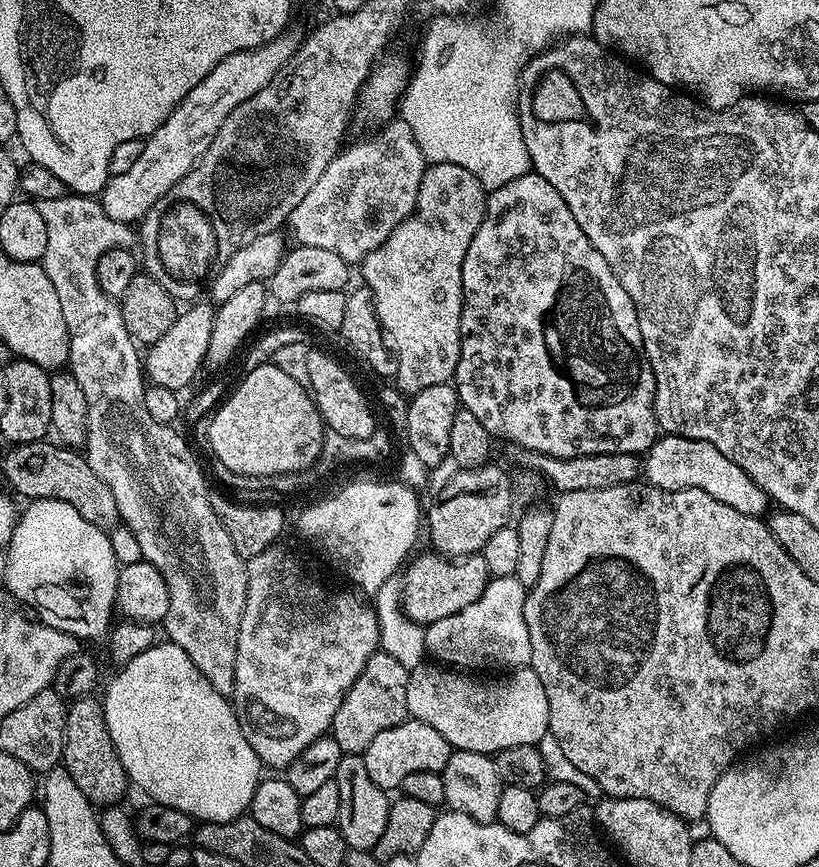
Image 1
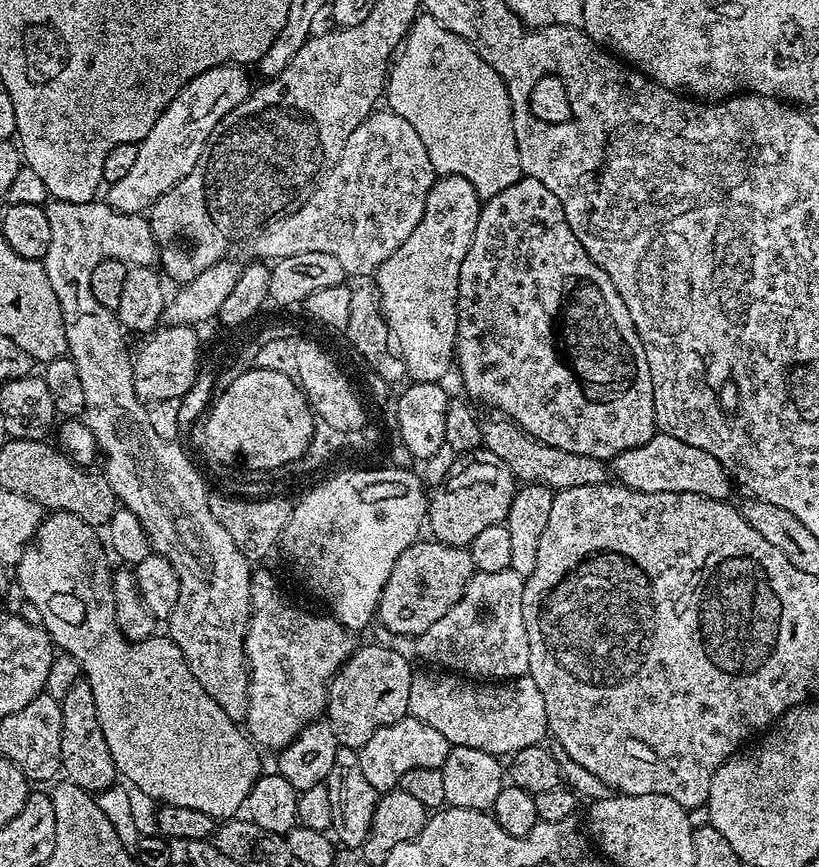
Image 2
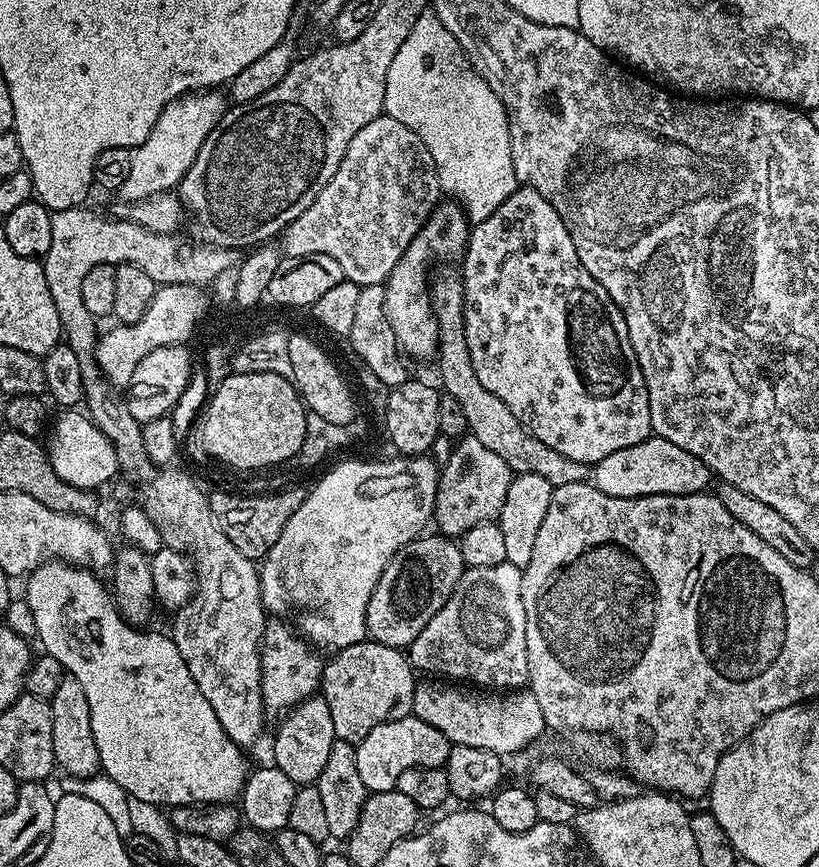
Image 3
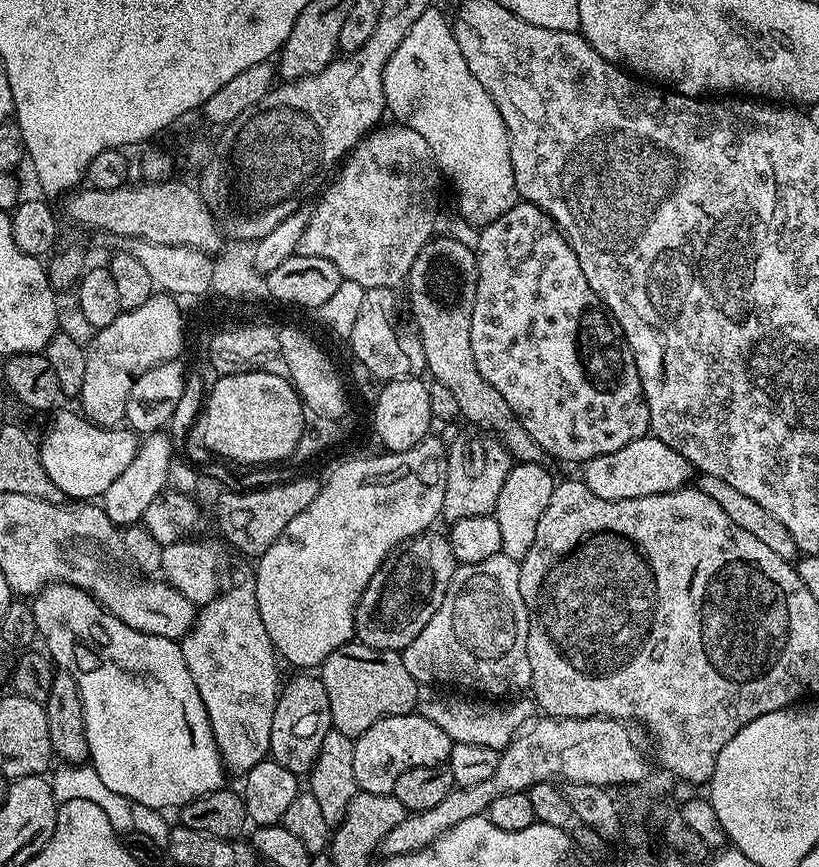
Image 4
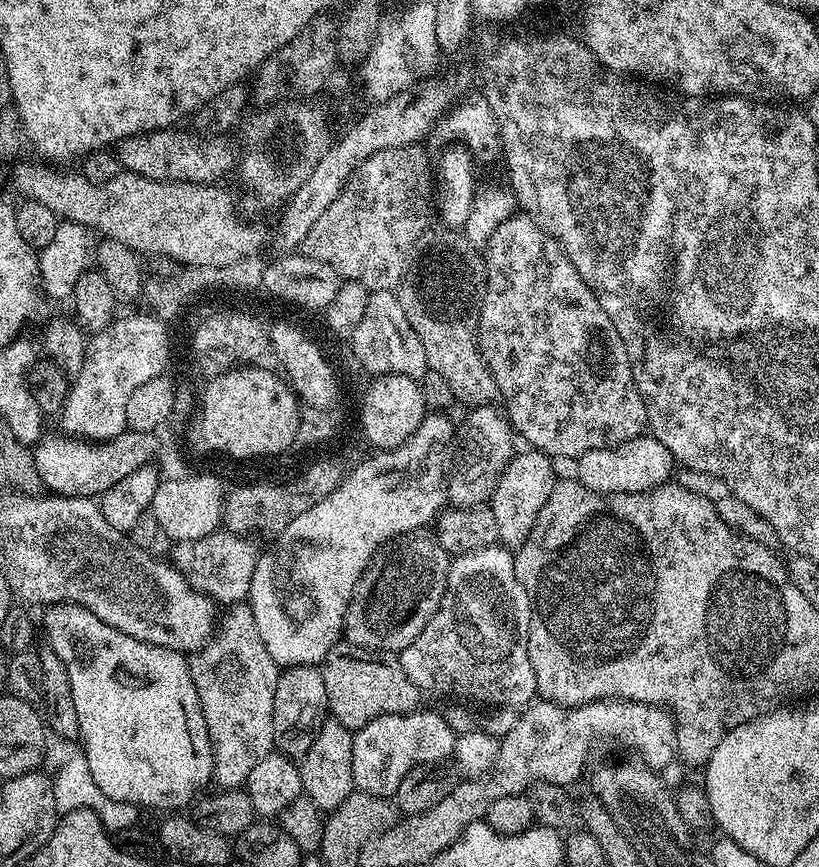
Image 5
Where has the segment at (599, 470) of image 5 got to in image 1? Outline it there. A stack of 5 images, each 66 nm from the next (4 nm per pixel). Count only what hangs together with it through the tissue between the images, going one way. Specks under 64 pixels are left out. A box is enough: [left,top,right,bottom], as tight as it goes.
[642,435,770,517]

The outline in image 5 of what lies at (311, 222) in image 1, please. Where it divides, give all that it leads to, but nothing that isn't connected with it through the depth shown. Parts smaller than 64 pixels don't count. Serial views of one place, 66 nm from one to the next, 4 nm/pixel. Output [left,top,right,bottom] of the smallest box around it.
[300,144,434,291]

